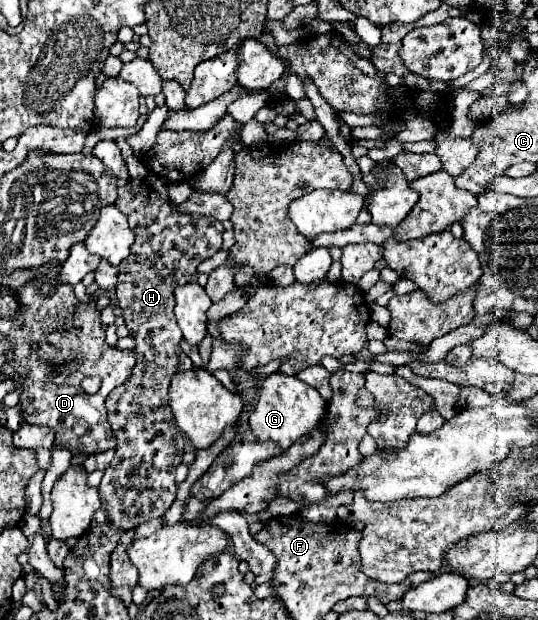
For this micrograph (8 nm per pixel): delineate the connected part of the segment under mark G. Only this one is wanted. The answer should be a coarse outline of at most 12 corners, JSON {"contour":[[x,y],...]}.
{"contour":[[297,376],[261,382],[249,426],[285,450],[319,424],[325,400]]}

